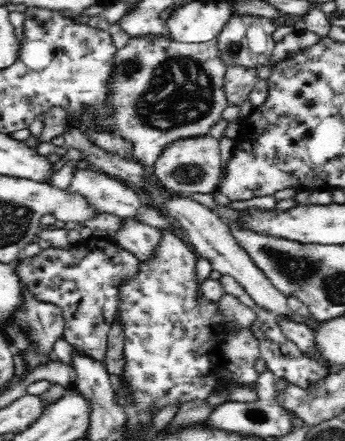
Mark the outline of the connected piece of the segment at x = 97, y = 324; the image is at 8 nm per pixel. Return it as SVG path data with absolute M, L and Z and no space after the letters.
M90 238L68 250L50 247L35 257L21 257L16 266L19 280L35 297L59 306L64 313L63 344L98 362L103 362L107 336L118 306L118 286L128 274L136 274L140 261L132 251L122 249L110 239Z

